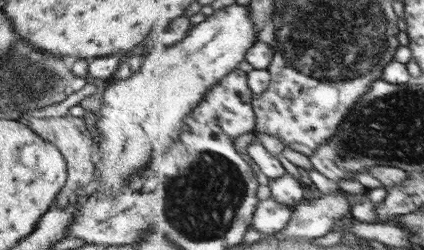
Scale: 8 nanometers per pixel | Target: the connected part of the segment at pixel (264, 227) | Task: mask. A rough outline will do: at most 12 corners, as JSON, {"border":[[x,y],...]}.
{"border":[[261,200],[251,227],[264,234],[285,229],[296,207]]}

